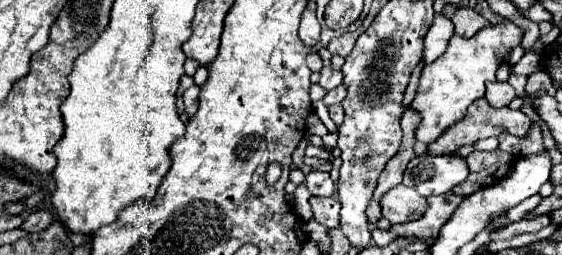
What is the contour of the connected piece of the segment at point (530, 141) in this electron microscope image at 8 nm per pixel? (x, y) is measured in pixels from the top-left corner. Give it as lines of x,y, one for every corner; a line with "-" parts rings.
536,122
532,124
530,136
526,136
526,138
502,134
502,136
498,136
498,140
500,140
500,146
498,146
500,150
506,150
506,152
516,154
516,156
526,156
526,154
532,154
532,152
536,152
536,150
544,150
540,126
538,126

